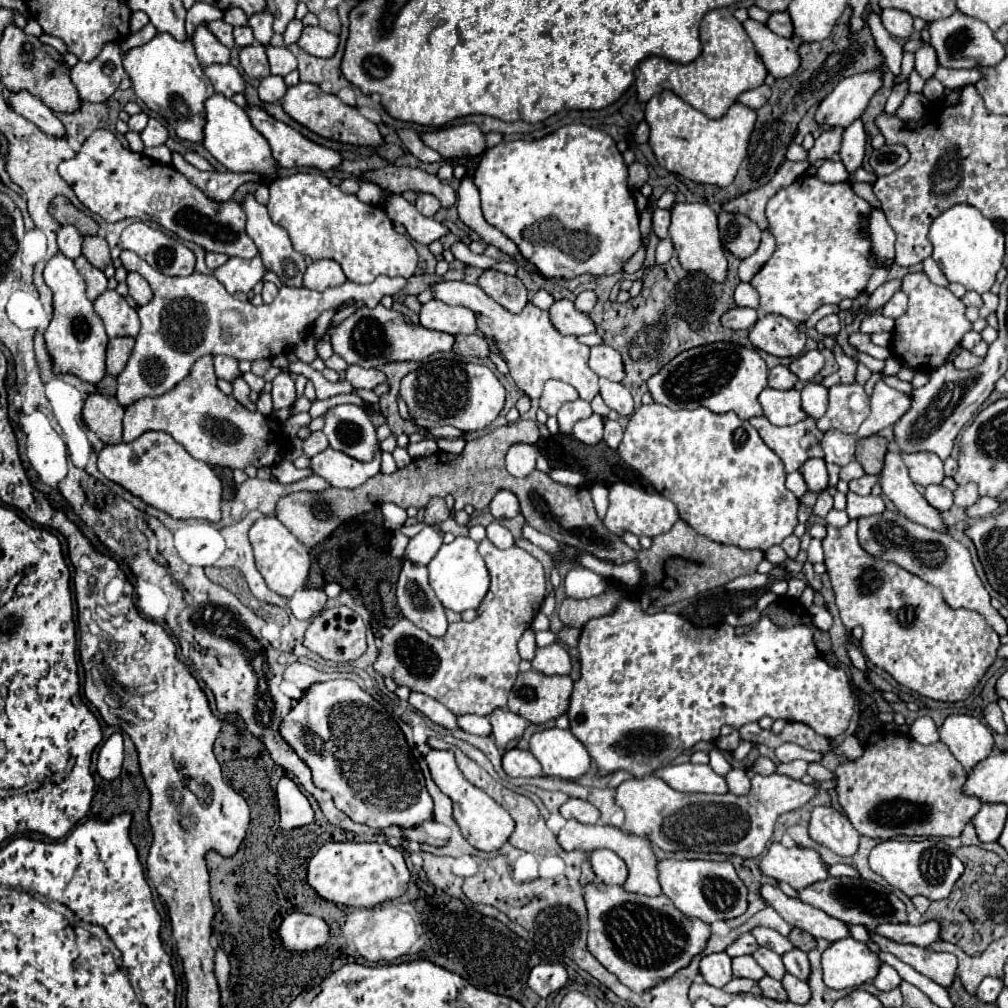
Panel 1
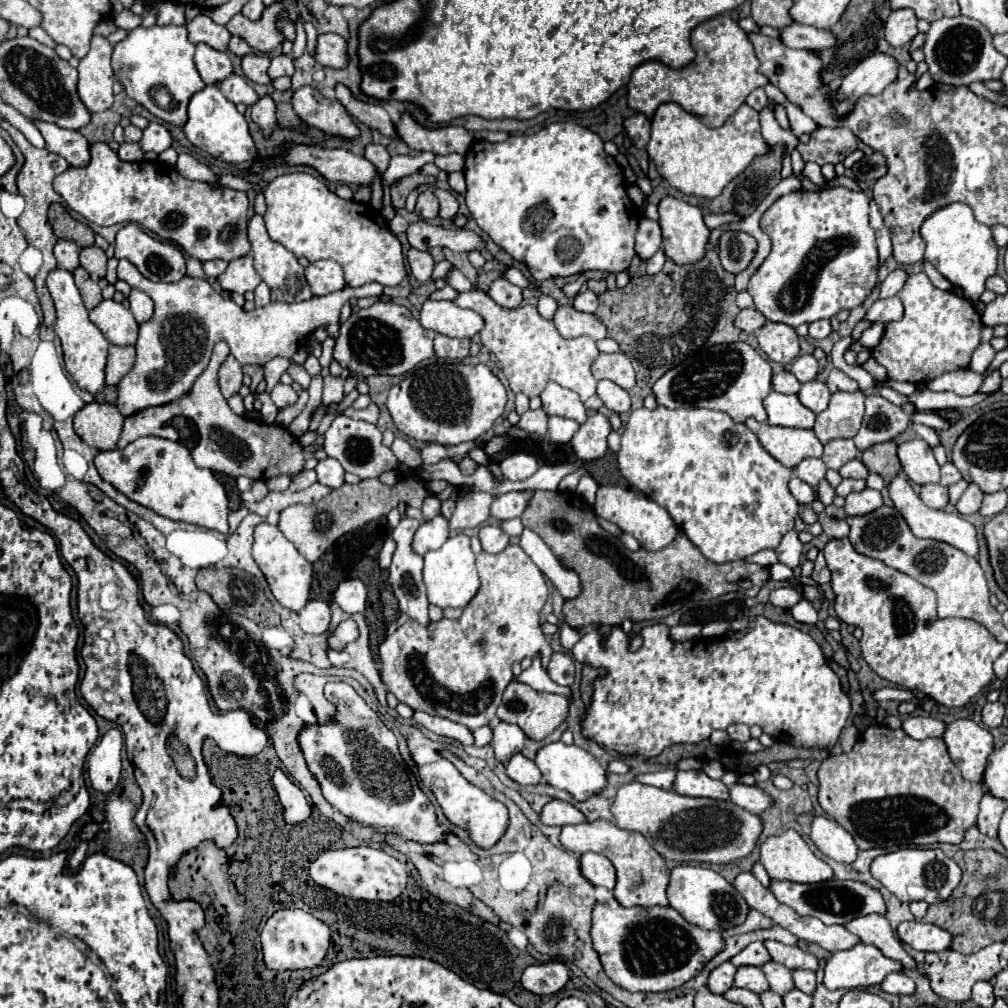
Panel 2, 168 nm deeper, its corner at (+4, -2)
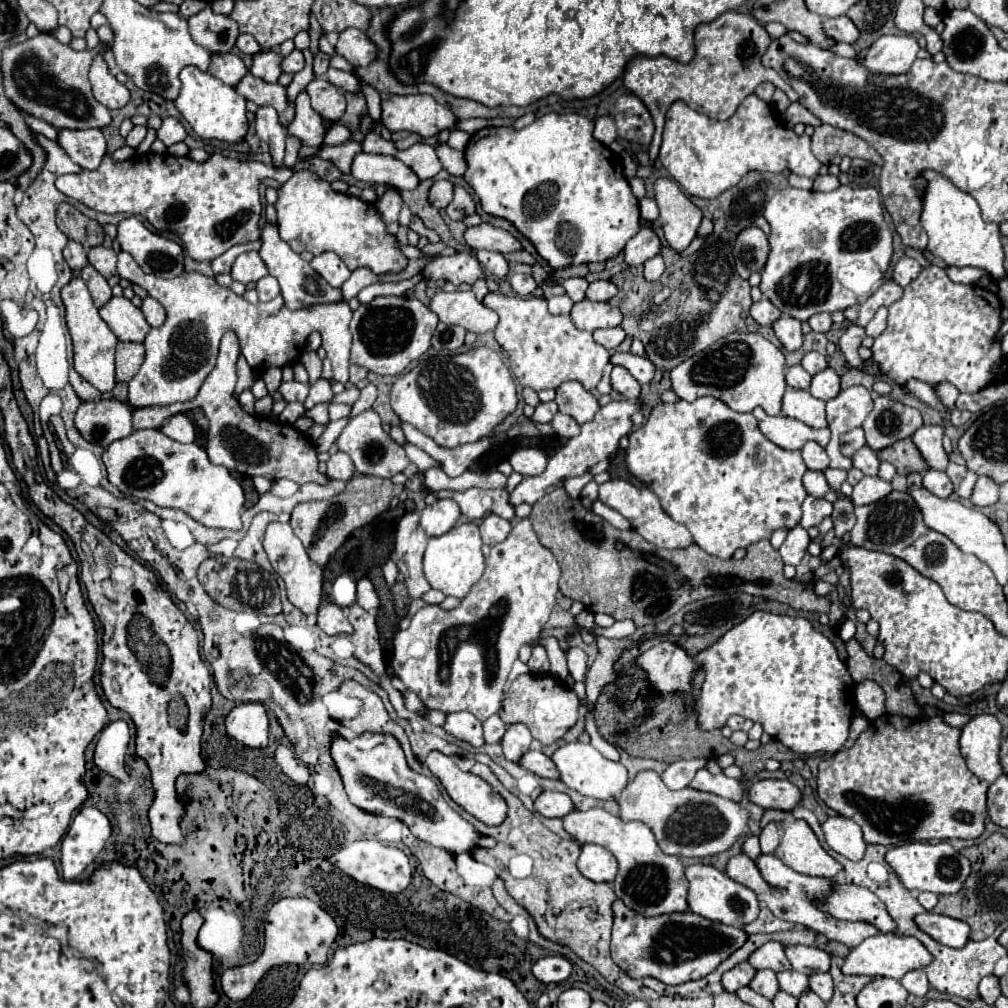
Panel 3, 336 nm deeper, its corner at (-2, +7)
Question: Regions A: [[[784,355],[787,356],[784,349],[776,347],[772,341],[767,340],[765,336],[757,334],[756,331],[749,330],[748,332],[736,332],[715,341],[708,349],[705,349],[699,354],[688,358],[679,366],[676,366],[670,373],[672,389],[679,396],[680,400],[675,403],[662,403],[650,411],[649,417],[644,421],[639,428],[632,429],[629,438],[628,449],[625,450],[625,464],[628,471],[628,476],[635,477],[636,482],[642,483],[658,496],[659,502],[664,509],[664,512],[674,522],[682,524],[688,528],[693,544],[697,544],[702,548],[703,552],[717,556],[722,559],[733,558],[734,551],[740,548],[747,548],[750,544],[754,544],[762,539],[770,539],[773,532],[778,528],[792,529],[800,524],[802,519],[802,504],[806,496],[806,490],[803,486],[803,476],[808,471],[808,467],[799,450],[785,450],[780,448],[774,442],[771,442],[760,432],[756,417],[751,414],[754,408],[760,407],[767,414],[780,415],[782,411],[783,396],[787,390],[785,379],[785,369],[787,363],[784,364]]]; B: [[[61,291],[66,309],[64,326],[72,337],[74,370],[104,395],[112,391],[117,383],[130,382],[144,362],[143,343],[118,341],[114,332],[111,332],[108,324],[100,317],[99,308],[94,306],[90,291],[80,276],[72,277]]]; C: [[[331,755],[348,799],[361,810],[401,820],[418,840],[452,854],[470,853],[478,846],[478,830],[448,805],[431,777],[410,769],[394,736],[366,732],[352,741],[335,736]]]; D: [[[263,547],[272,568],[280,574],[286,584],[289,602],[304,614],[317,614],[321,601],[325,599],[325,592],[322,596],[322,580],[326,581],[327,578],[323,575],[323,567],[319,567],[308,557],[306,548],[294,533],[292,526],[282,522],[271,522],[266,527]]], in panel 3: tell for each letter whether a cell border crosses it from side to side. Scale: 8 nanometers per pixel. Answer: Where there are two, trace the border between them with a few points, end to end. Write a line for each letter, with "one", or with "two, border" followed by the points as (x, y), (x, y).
A: two, border (680, 399), (692, 401), (703, 395), (712, 395), (721, 399), (736, 411), (750, 413)
B: two, border (119, 341), (114, 349), (114, 376), (117, 382)
C: one
D: one

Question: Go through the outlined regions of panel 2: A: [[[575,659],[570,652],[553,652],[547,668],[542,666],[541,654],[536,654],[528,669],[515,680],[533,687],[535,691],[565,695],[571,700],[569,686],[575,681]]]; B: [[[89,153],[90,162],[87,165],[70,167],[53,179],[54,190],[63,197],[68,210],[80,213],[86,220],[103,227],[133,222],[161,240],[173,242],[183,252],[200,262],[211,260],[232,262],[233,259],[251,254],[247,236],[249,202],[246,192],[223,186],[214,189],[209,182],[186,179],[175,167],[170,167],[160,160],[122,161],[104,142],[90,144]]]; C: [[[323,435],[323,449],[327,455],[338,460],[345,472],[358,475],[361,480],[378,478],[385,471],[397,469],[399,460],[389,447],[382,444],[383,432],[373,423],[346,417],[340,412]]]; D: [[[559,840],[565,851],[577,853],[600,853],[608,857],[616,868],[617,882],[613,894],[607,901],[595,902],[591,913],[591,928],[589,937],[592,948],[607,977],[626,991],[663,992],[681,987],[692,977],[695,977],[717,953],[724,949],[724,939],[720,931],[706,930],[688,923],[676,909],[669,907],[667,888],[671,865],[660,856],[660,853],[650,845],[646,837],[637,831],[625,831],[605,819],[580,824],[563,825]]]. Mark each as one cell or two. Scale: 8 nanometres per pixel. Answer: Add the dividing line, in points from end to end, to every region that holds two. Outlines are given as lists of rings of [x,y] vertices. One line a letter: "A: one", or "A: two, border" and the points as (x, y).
A: two, border (546, 668), (547, 674), (553, 680), (558, 684), (568, 686)
B: one
C: one
D: two, border (612, 894), (623, 906), (636, 904), (648, 907), (656, 904), (668, 906)

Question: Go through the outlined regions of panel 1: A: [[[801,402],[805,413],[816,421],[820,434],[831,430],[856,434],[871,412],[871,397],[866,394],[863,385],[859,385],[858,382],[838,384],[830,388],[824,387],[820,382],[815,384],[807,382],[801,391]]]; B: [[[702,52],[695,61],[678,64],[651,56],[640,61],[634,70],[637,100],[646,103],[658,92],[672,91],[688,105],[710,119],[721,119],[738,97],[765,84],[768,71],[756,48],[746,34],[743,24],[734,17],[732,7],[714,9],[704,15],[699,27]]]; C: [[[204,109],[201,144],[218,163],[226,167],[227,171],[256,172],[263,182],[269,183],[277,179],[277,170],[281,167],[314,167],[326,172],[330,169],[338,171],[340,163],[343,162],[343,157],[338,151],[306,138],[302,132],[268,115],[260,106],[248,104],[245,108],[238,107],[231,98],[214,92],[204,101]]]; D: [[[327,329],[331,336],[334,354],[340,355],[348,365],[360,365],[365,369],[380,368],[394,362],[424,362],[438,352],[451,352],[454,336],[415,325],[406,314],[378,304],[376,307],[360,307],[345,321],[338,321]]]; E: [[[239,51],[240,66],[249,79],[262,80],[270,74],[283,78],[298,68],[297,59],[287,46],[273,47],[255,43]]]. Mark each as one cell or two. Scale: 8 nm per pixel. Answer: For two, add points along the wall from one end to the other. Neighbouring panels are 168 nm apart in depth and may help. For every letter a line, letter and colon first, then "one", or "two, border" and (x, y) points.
A: two, border (829, 388), (826, 410), (815, 420)
B: one
C: two, border (245, 108), (249, 121), (269, 144), (271, 156), (279, 167)
D: one
E: two, border (265, 45), (266, 58), (271, 73)

